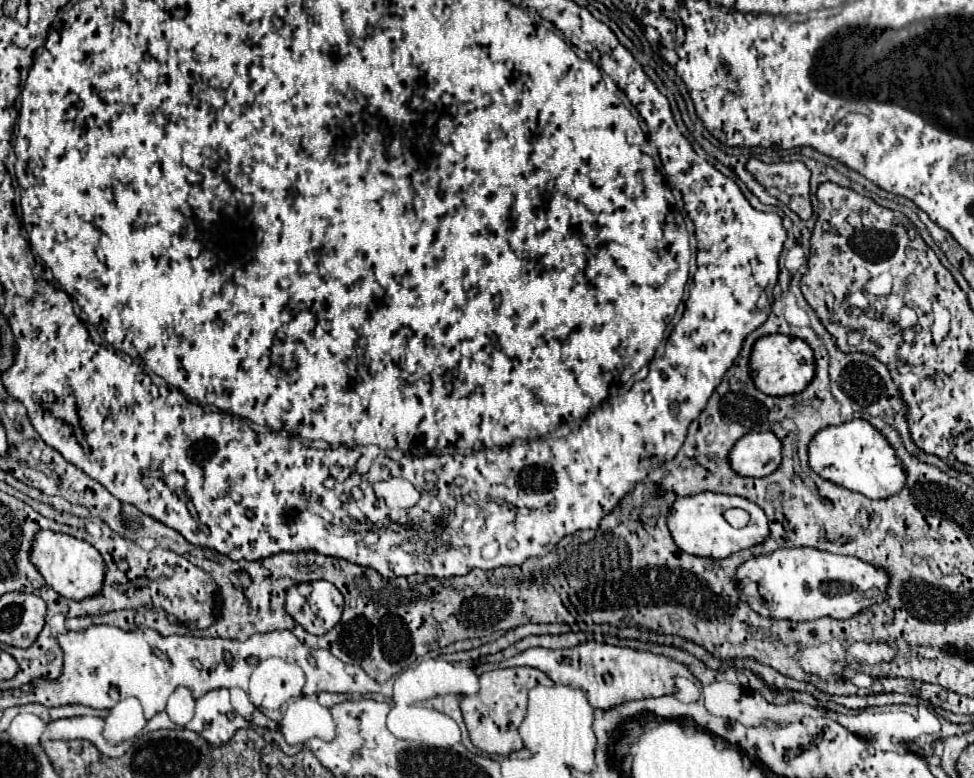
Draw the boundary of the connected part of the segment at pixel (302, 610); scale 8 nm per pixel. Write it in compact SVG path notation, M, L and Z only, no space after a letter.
M315 580L309 596L295 596L291 590L287 596L287 612L315 636L329 632L341 620L343 604L343 594L329 580Z

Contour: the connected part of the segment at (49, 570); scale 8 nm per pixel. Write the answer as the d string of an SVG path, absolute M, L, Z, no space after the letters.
M39 530L33 536L29 560L41 572L45 582L65 598L83 600L87 596L95 596L101 590L103 574L105 574L105 562L101 558L101 554L85 540L73 538L73 536L63 534L63 532Z

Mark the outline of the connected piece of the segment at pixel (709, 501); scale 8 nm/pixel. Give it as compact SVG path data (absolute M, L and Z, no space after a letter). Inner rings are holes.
M701 492L697 496L687 496L687 498L677 498L673 508L669 510L667 516L667 526L671 530L671 536L675 544L693 556L703 556L703 558L727 558L735 552L747 550L751 546L763 544L767 540L769 532L769 520L765 512L751 500L741 498L741 496L729 496L729 494L713 494L713 492ZM729 508L745 508L751 514L751 520L745 528L733 528L723 512Z

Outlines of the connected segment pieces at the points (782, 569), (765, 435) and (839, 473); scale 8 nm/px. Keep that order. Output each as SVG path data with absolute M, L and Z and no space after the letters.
M779 548L769 556L747 560L737 570L739 580L751 580L759 586L759 598L741 594L741 598L761 616L777 620L817 620L823 616L847 620L857 612L887 600L889 574L855 556L837 556L817 548Z
M751 432L731 450L731 466L741 476L769 476L783 462L783 444L773 432Z
M851 420L817 432L809 444L809 464L821 478L873 500L895 496L907 482L905 464L897 458L895 448L867 420Z

